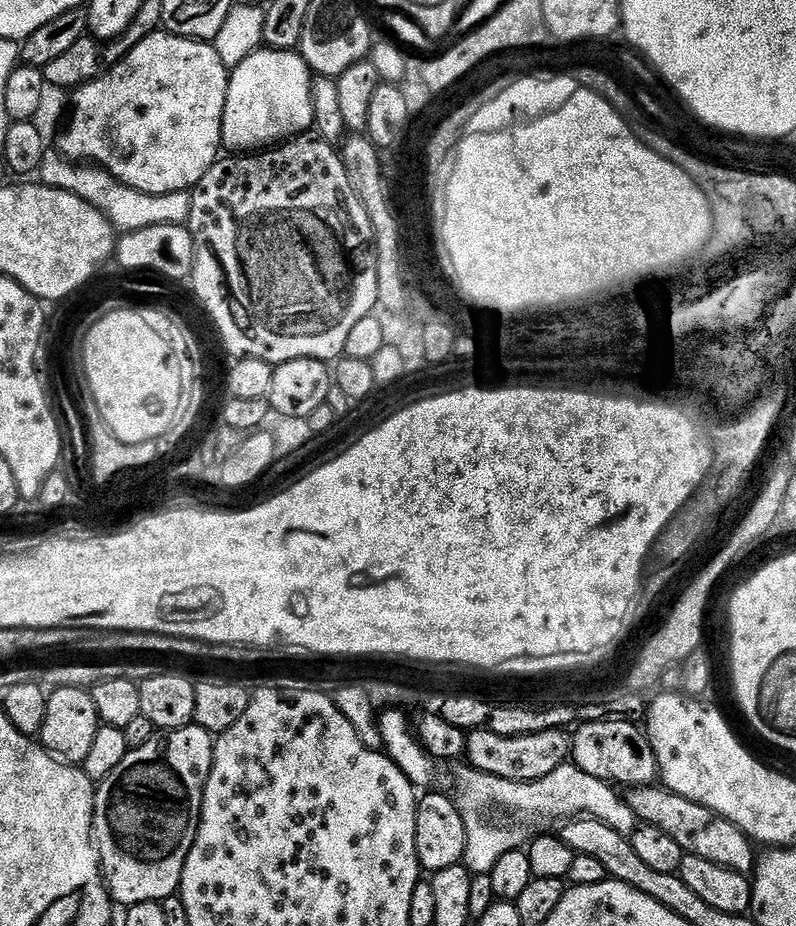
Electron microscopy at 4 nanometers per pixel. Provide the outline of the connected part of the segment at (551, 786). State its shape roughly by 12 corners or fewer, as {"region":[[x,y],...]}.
{"region":[[464,762],[454,799],[462,863],[492,873],[510,851],[496,812],[559,822],[591,818],[627,837],[634,810],[573,762],[532,782]]}

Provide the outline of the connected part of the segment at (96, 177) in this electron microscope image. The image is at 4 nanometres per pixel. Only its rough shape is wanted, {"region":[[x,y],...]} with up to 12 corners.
{"region":[[45,155],[43,183],[98,209],[113,229],[183,225],[187,191],[155,196],[104,168]]}

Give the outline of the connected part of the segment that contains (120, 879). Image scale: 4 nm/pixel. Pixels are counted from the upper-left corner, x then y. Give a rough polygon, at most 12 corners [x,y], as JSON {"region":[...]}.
{"region":[[170,728],[99,781],[117,905],[180,890],[213,733]]}

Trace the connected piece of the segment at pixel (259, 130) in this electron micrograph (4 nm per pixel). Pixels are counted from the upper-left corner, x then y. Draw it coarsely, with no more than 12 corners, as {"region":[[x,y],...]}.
{"region":[[261,47],[231,69],[220,142],[267,149],[313,127],[299,51]]}

